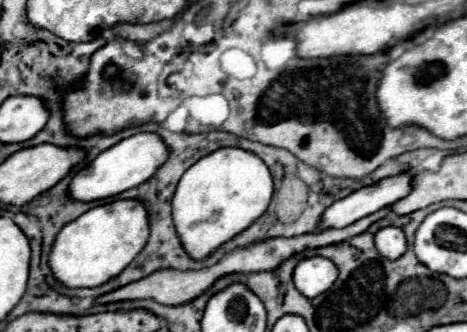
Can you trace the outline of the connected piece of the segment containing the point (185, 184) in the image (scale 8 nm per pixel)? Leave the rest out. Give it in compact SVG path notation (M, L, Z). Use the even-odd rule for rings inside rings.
M219 148L199 158L181 176L173 196L173 222L191 258L203 260L217 246L249 228L269 206L273 176L267 164L243 148Z

